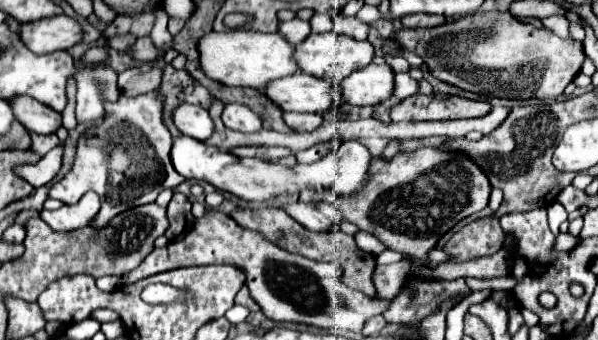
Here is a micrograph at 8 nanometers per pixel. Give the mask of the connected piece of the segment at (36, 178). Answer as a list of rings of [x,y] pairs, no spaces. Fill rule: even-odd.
[[[63,145],[49,151],[37,165],[25,165],[23,167],[23,177],[33,187],[47,185],[57,175],[57,171],[61,169],[61,155],[63,155]]]

